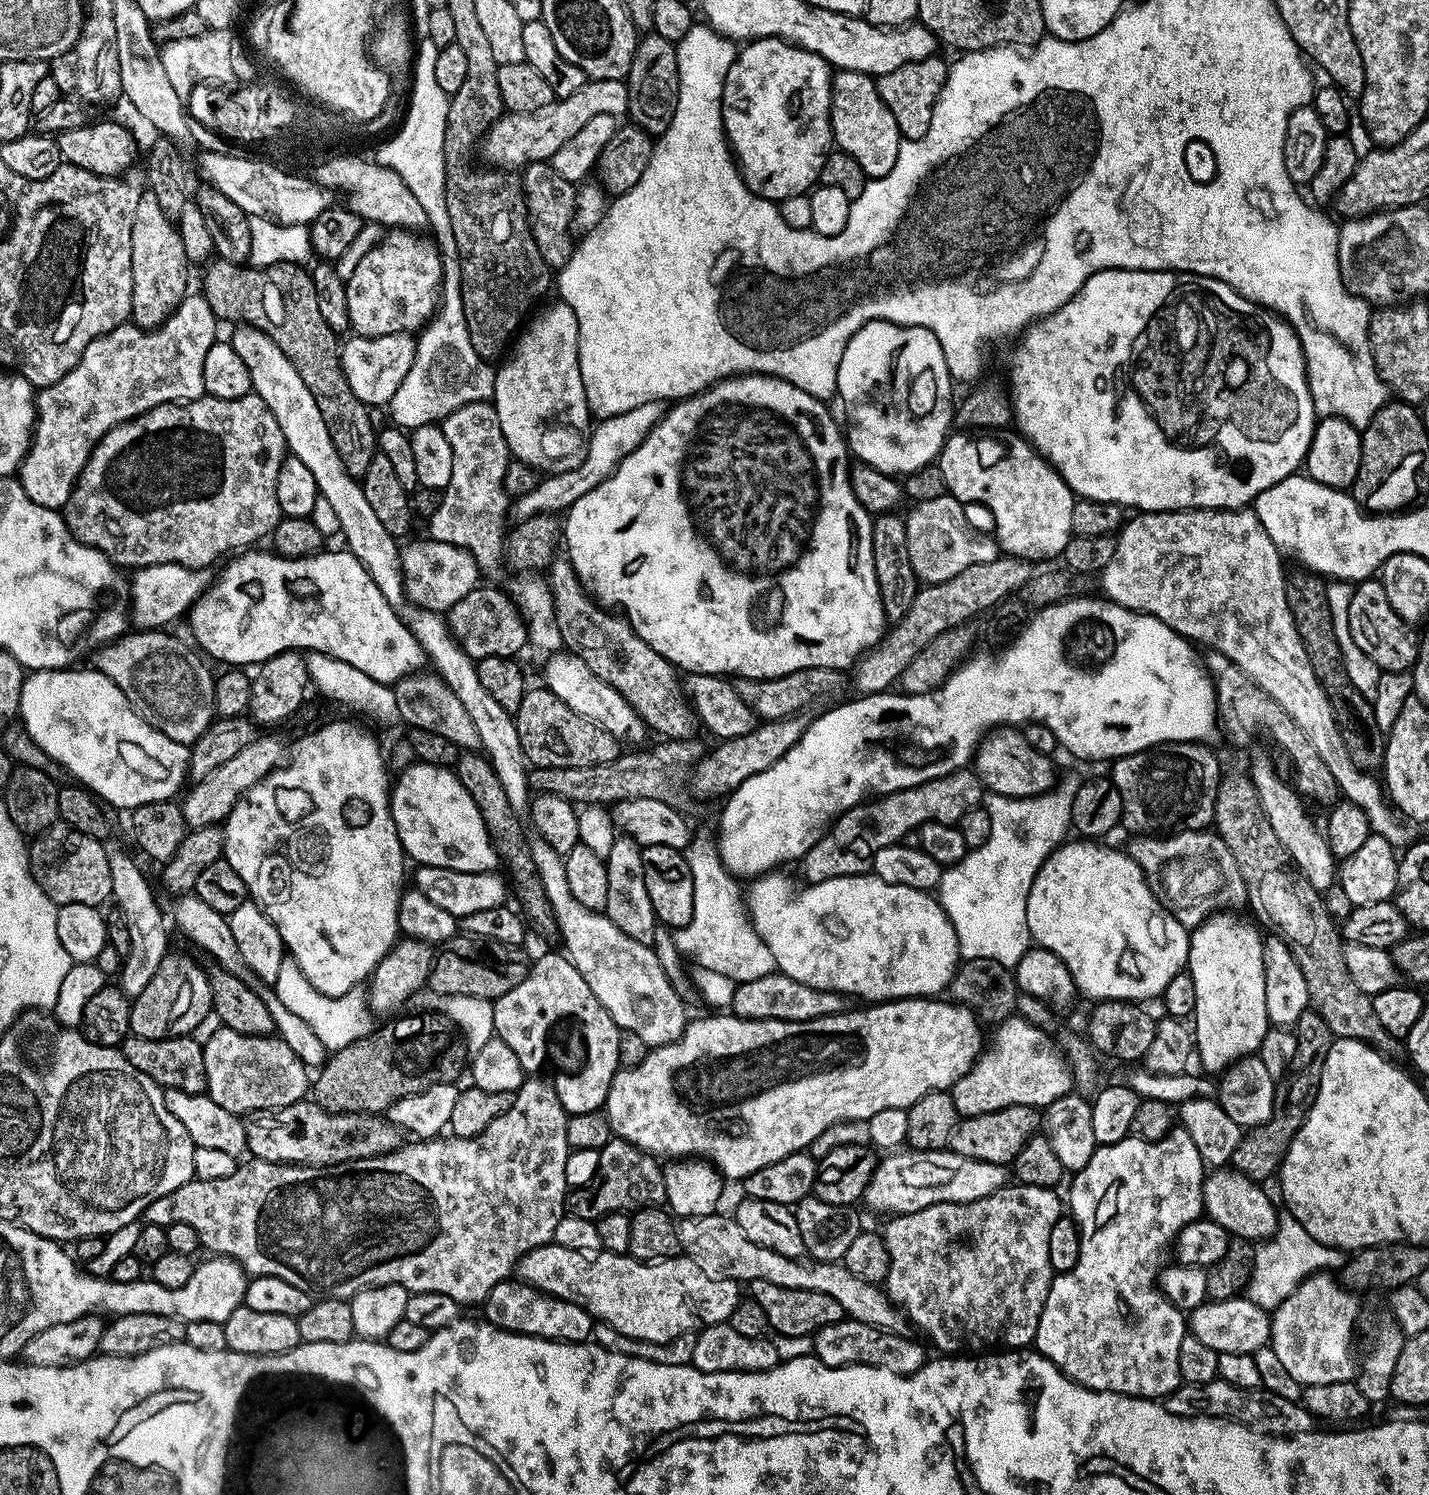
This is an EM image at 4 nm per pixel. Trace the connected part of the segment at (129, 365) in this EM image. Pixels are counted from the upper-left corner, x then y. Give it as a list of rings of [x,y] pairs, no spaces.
[[[189,294],[159,328],[140,328],[134,323],[119,324],[114,330],[94,338],[82,354],[82,358],[58,382],[36,392],[36,426],[32,444],[18,469],[20,485],[38,506],[63,509],[70,498],[90,454],[100,439],[114,426],[149,412],[159,404],[174,404],[198,400],[205,395],[202,365],[210,346],[217,343],[218,321],[210,302],[203,294]]]

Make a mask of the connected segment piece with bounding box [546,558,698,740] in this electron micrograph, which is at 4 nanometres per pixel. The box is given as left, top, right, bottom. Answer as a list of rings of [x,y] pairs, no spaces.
[[[554,559],[547,569],[546,579],[552,588],[554,614],[562,634],[563,647],[582,658],[582,662],[586,662],[586,666],[602,678],[602,682],[614,686],[614,690],[630,702],[645,725],[651,731],[653,728],[660,738],[687,740],[695,737],[698,729],[696,711],[684,694],[682,676],[676,665],[642,642],[623,615],[593,599],[568,559]]]

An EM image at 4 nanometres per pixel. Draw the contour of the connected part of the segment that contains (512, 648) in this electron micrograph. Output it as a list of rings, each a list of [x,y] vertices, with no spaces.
[[[477,586],[470,590],[466,598],[454,602],[454,606],[448,609],[446,619],[452,637],[471,660],[478,661],[495,656],[519,657],[519,652],[529,647],[528,623],[507,591],[499,592],[496,588],[484,587]]]

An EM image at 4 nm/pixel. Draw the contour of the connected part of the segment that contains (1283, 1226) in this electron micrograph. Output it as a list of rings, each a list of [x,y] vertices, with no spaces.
[[[1287,1210],[1280,1212],[1280,1227],[1271,1240],[1261,1243],[1256,1248],[1256,1271],[1252,1274],[1252,1281],[1246,1289],[1246,1299],[1254,1302],[1259,1308],[1274,1310],[1298,1286],[1307,1276],[1315,1272],[1327,1272],[1329,1270],[1343,1269],[1346,1256],[1339,1248],[1331,1248],[1322,1242],[1318,1242],[1298,1222],[1298,1218],[1291,1216]]]

